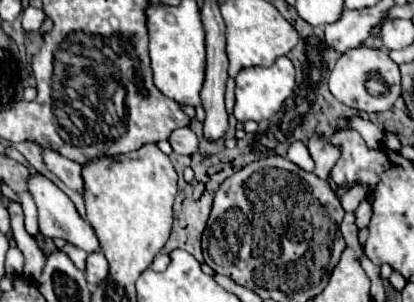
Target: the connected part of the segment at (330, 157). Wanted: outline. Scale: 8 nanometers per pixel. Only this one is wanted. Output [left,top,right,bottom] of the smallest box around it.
[307,135,341,179]

